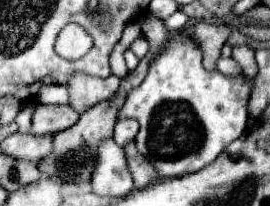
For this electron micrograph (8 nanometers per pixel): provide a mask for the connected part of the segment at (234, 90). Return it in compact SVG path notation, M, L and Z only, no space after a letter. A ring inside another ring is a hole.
M185 34L179 36L179 48L161 50L151 62L143 84L127 96L127 102L119 110L119 118L139 120L139 154L143 154L163 178L179 178L211 164L243 134L249 120L247 102L253 90L251 78L205 70L201 60L183 60L181 56L201 56L199 46Z

